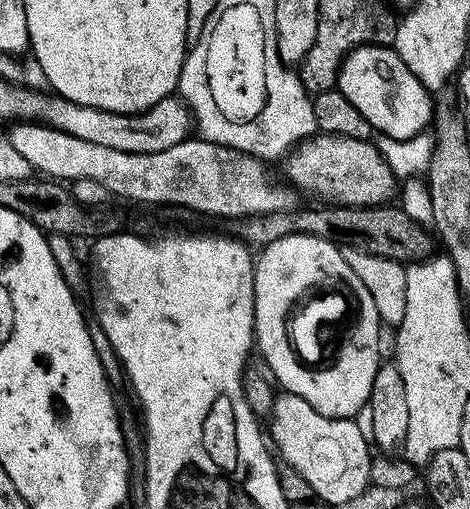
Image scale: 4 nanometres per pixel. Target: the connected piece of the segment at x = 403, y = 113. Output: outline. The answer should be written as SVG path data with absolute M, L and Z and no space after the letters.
M364 44L355 48L343 59L339 71L337 90L365 114L365 122L369 122L372 129L379 136L388 136L394 140L412 140L414 136L424 135L433 120L432 93L401 62L394 47L377 44Z

